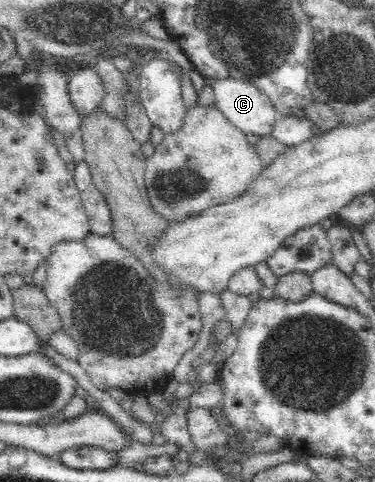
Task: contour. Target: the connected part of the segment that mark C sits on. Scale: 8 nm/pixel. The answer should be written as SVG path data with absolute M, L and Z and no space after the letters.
M206 78L205 83L214 91L217 107L224 118L245 135L268 136L272 134L274 125L277 123L278 114L272 106L270 99L266 97L254 84L246 83L244 80Z

